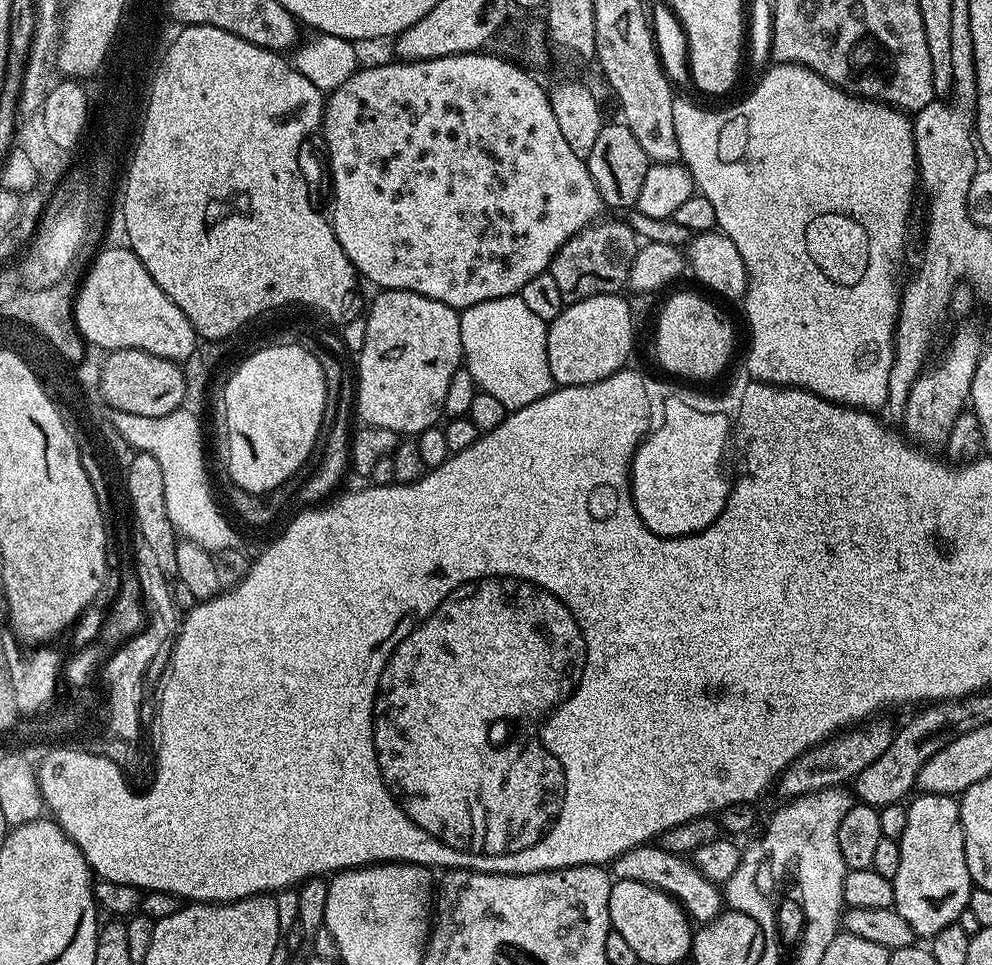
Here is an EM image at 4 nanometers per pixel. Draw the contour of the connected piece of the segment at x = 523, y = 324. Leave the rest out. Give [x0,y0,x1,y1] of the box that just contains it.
[460,294,554,410]

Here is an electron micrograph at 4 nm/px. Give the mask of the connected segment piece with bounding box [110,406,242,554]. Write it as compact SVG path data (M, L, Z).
M182 406L177 412L171 412L162 418L142 418L142 414L112 412L110 419L133 450L152 454L162 466L166 514L170 514L170 522L183 539L193 540L213 554L222 552L225 548L241 547L239 534L232 529L230 521L224 520L215 498L212 497L212 484L208 481L208 468L204 465L204 432L200 429L200 420L194 413L187 412L187 407Z

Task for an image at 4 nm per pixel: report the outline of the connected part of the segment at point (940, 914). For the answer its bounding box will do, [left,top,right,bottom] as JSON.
[891,792,973,938]

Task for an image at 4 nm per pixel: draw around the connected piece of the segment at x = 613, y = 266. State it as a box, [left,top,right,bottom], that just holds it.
[550,220,638,301]

